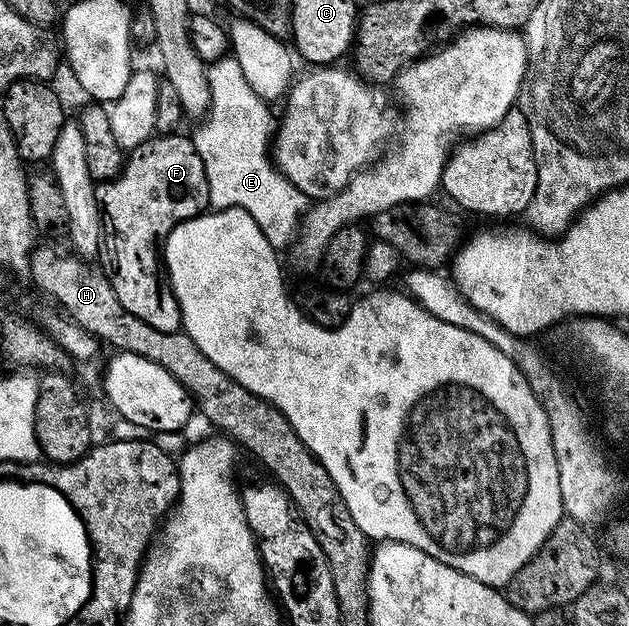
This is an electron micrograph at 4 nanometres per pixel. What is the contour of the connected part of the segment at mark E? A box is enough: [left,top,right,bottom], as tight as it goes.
[192,55,308,250]

